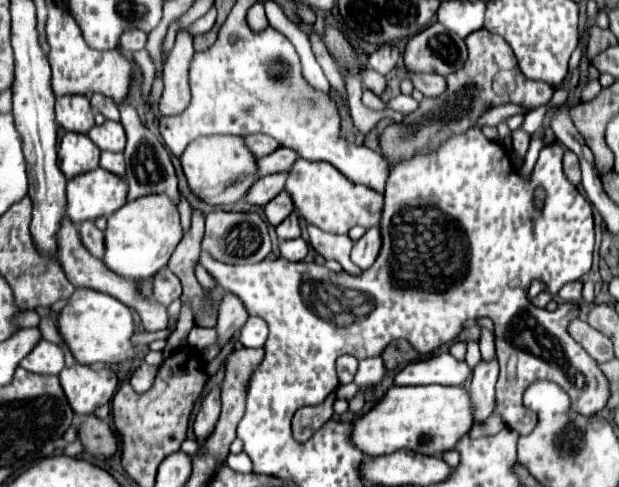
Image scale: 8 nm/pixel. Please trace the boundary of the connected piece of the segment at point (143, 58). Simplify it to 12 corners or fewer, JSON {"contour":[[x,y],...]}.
{"contour":[[149,51],[135,53],[135,63],[143,75],[143,93],[147,97],[153,75],[153,63]]}

